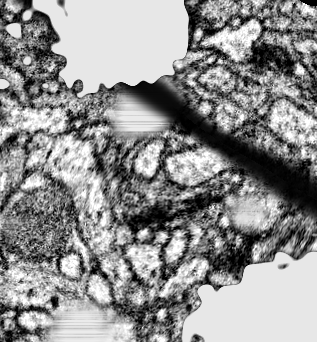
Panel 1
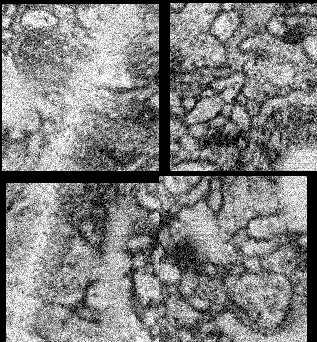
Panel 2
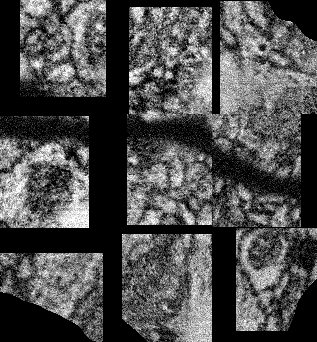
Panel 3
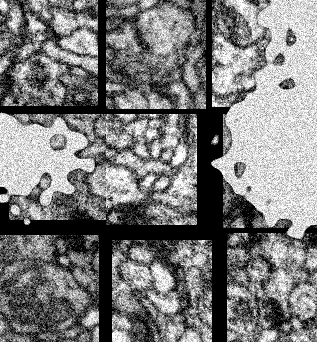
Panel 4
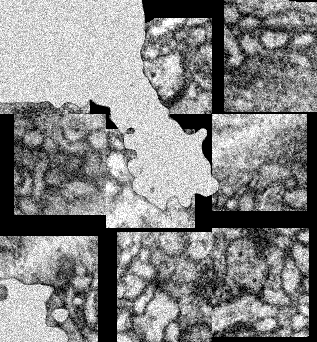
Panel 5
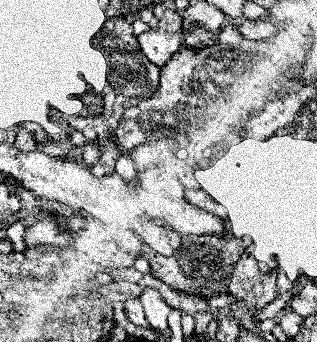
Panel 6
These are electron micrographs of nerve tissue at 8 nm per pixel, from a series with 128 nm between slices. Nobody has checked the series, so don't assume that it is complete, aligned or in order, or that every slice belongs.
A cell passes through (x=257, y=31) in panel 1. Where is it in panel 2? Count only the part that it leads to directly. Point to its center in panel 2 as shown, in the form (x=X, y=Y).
(x=275, y=25)

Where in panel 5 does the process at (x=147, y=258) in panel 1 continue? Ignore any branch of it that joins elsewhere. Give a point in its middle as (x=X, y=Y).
(x=166, y=75)

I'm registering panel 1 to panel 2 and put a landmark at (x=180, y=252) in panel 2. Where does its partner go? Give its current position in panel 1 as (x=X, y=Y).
(x=218, y=222)

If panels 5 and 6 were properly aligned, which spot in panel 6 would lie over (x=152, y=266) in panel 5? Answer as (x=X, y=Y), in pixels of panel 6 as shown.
(x=144, y=246)

